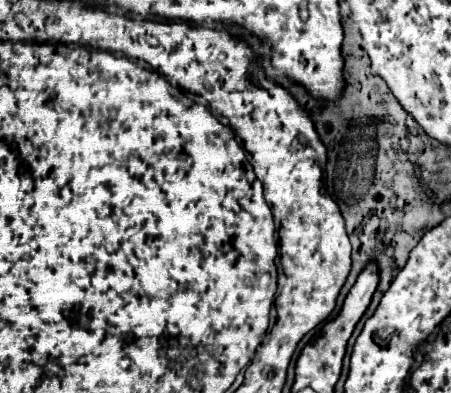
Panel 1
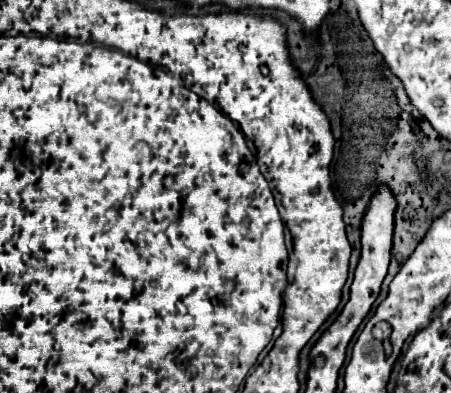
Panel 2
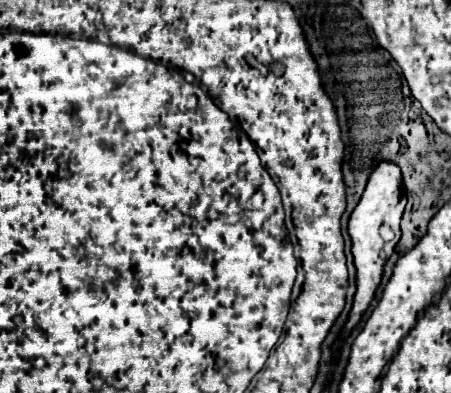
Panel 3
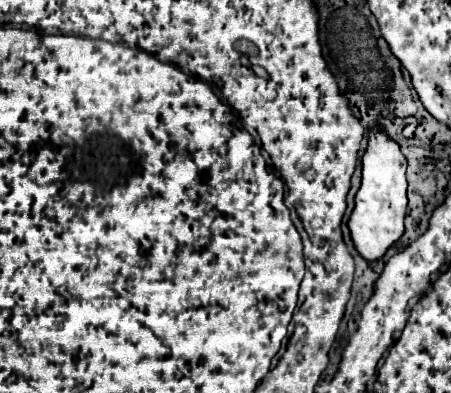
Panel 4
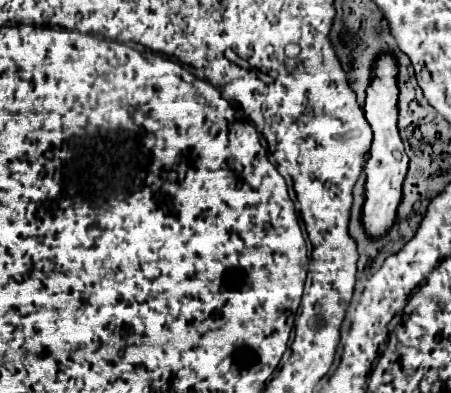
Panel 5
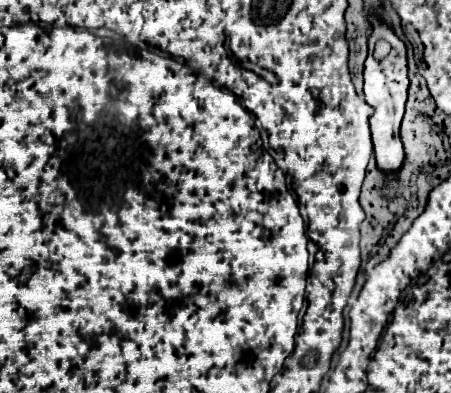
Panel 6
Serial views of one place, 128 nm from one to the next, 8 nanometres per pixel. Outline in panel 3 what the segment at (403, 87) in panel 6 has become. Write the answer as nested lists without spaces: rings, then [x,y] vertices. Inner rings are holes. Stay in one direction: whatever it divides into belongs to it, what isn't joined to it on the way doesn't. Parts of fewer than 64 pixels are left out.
[[[380,162],[374,172],[370,174],[368,178],[368,184],[366,184],[366,190],[358,202],[358,206],[354,208],[352,216],[350,216],[350,222],[348,222],[348,232],[350,232],[350,238],[352,238],[352,254],[354,254],[354,264],[356,264],[356,270],[358,270],[358,290],[356,290],[356,296],[354,296],[354,306],[352,306],[352,312],[350,312],[350,318],[344,326],[344,334],[348,334],[358,322],[360,322],[360,316],[362,312],[368,308],[368,304],[372,302],[374,298],[374,292],[380,284],[380,278],[382,278],[382,270],[384,270],[384,264],[388,260],[388,256],[394,252],[394,246],[401,237],[401,220],[406,206],[406,194],[404,194],[404,188],[402,188],[402,172],[400,172],[400,166],[394,164],[394,162]],[[384,224],[390,224],[392,230],[394,230],[394,240],[386,242],[382,236],[380,236],[380,228]]]

